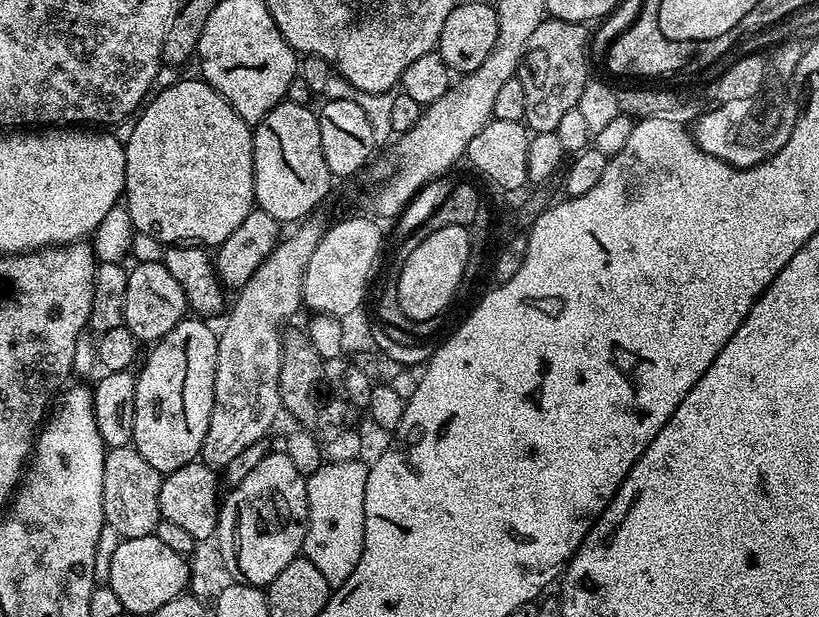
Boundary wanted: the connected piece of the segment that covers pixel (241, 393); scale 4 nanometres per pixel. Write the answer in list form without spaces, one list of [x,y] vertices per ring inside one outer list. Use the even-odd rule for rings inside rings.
[[[308,218],[289,240],[281,239],[273,252],[254,270],[254,274],[235,293],[236,301],[231,301],[227,309],[228,321],[224,329],[219,329],[216,337],[218,354],[214,370],[214,406],[210,414],[210,426],[206,430],[204,444],[200,447],[203,463],[213,468],[223,469],[225,464],[234,462],[246,446],[254,446],[265,439],[264,435],[272,428],[276,415],[281,415],[282,405],[278,390],[278,374],[282,370],[282,329],[284,319],[295,314],[304,304],[304,275],[306,266],[310,266],[310,257],[318,250],[318,242],[324,236],[325,225],[320,225],[316,218]]]

